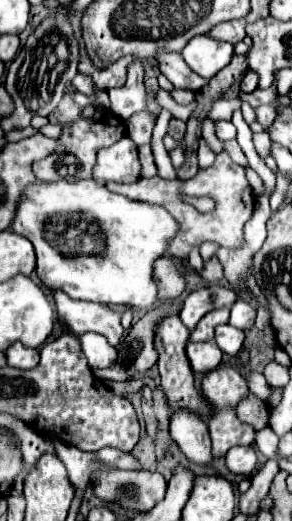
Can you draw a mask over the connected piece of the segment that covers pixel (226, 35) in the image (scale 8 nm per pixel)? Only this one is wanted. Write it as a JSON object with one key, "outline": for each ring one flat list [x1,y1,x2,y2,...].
{"outline":[[239,20,221,22,221,24,217,24,215,28,211,28,209,34,215,36,217,40,227,40,227,42,231,42,231,44,237,44,237,42,241,42,241,40,245,38,245,26,243,26,243,22,239,22]]}

